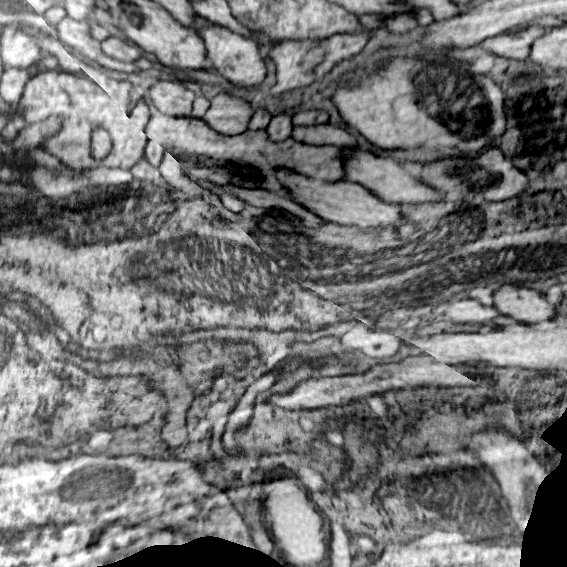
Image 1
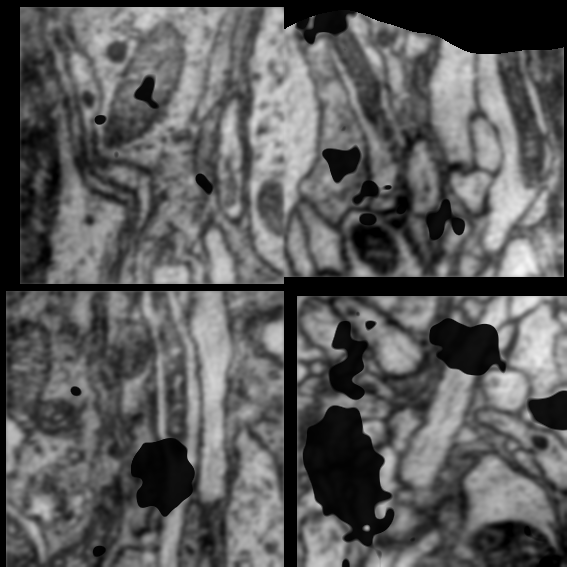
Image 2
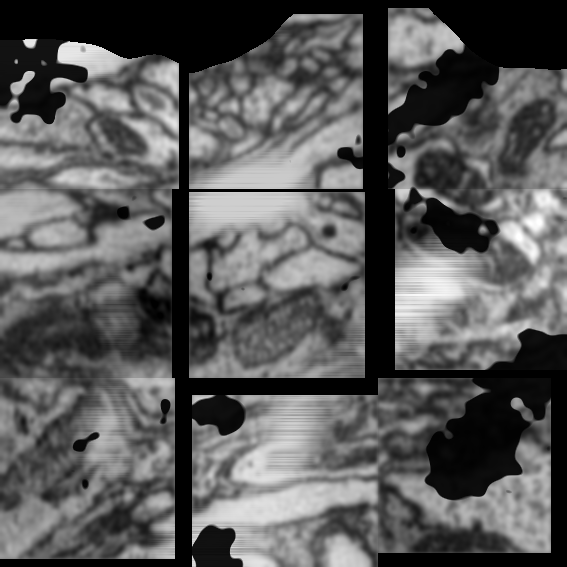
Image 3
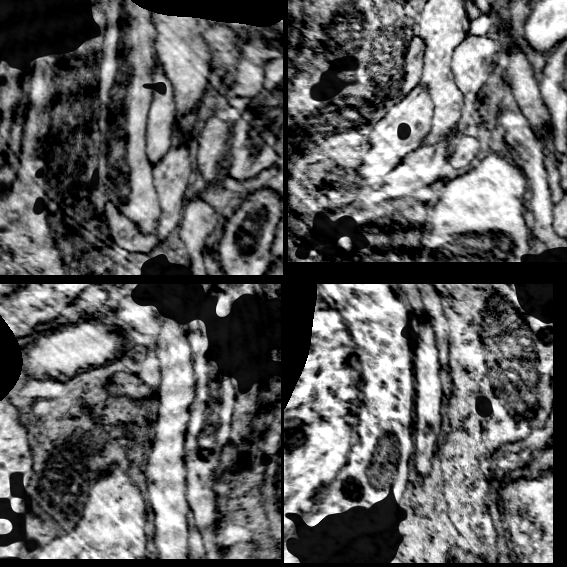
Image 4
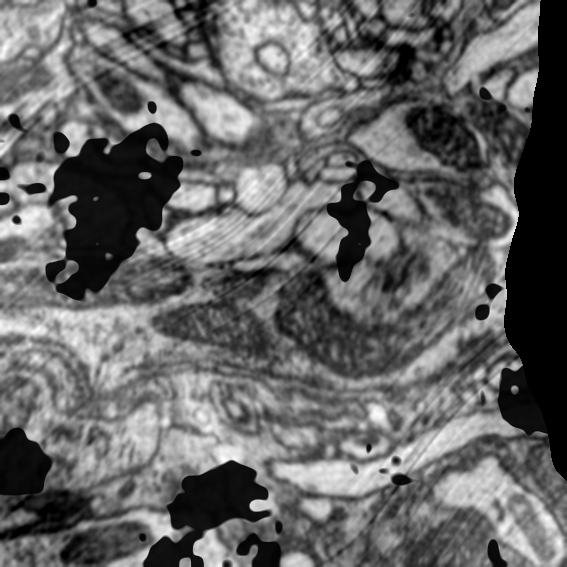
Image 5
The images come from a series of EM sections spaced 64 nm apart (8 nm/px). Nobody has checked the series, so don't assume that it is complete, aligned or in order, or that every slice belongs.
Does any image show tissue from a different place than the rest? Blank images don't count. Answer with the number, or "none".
none

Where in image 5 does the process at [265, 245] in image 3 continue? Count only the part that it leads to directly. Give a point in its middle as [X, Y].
[218, 239]

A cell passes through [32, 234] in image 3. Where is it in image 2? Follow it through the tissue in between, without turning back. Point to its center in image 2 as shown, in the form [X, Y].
[489, 153]

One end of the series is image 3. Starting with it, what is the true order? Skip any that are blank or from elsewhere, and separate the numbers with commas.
3, 2, 4, 5, 1

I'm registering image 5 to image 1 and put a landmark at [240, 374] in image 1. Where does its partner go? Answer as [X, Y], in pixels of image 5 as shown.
[243, 426]

